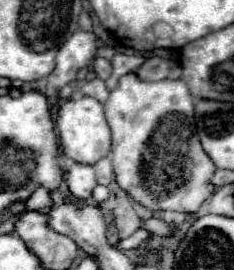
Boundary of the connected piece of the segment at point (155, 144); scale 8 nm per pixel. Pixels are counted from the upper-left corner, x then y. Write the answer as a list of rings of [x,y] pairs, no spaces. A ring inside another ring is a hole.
[[[126,74],[118,80],[116,90],[110,92],[104,112],[112,130],[116,182],[142,206],[192,214],[214,192],[210,178],[216,166],[198,142],[194,102],[186,82],[144,82],[136,74]]]

